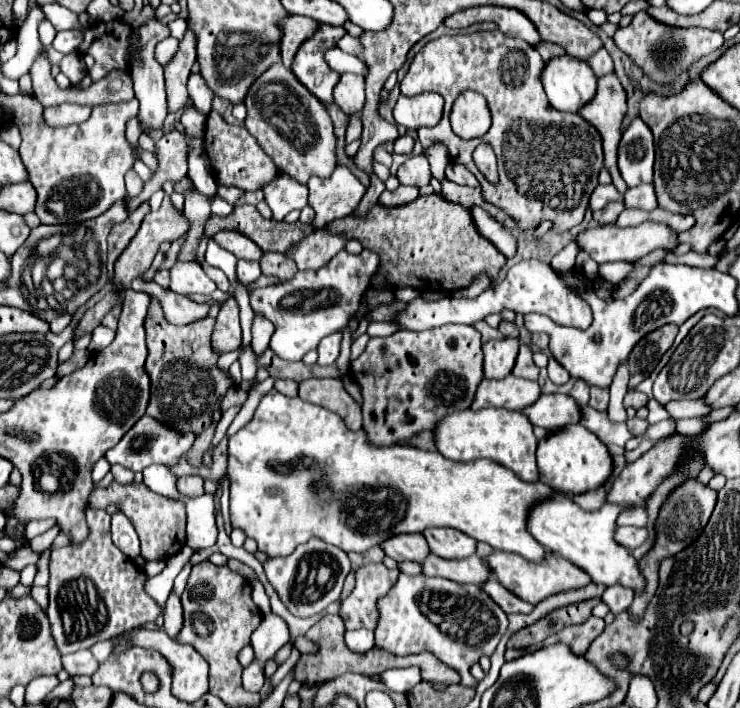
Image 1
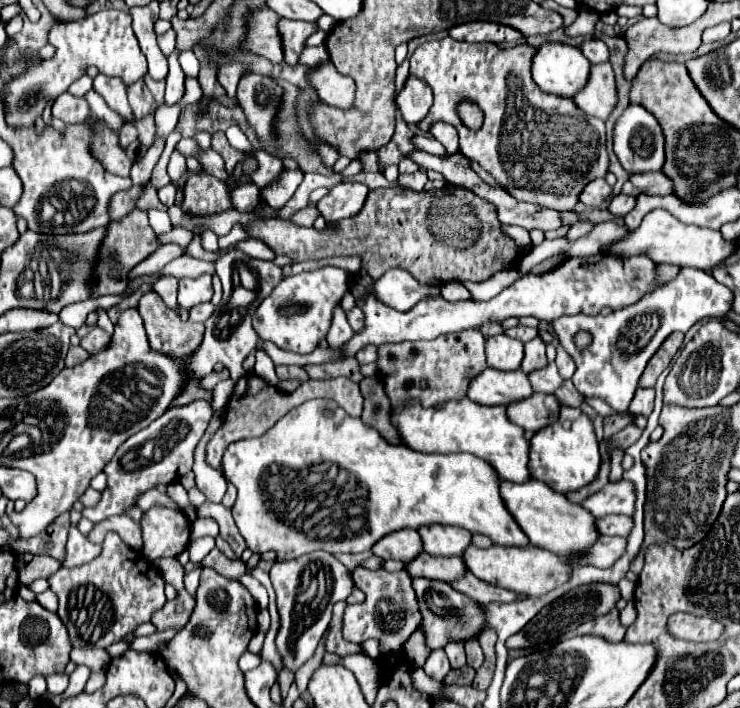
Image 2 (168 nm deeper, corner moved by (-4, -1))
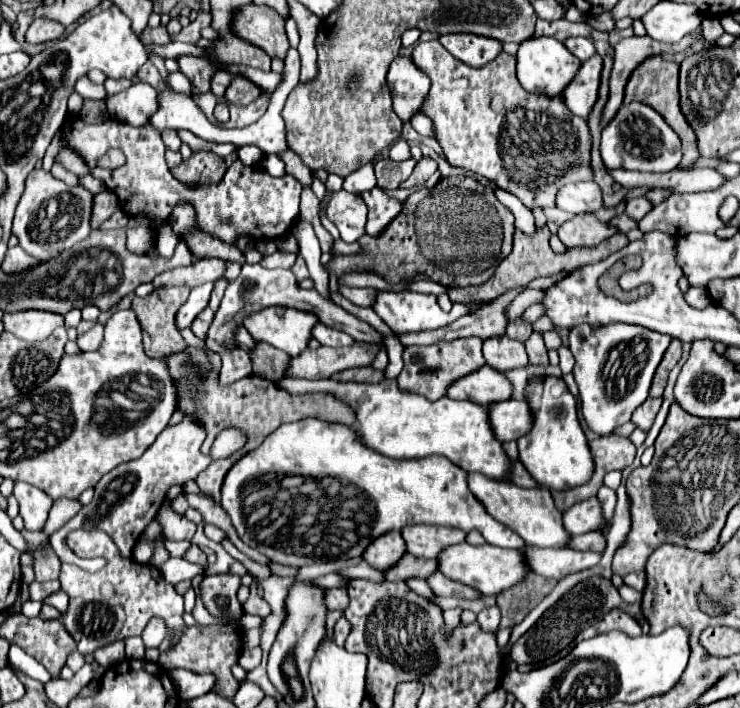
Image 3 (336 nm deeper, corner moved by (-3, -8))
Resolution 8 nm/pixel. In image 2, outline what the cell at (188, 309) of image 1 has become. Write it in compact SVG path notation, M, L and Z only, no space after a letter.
M203 303L203 305L197 305L195 309L189 311L189 321L199 321L199 323L205 323L211 313L213 313L213 303Z

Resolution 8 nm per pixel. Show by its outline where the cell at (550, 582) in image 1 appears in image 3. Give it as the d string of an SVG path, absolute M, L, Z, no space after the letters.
M462 542L458 546L450 546L438 556L438 562L444 576L448 576L450 580L462 582L466 586L472 586L486 596L496 596L512 588L514 584L522 582L530 574L530 568L526 568L526 556L522 556L522 550L504 550L490 544L470 546Z

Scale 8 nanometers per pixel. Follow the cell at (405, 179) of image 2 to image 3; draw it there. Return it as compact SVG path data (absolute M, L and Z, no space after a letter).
M422 158L418 164L416 164L416 168L414 168L414 172L410 174L410 178L408 180L404 180L402 184L400 184L400 188L412 188L412 186L422 186L432 174L436 172L436 162L434 160L430 160L430 158Z

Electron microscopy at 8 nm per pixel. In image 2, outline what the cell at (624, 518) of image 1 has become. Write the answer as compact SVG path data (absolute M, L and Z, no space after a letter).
M607 515L595 521L595 529L599 535L619 535L625 537L627 529L631 529L631 517L619 517L619 515Z

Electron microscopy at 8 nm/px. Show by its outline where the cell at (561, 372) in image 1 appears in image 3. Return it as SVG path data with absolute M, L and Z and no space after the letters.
M560 346L558 354L560 354L560 370L562 370L562 374L572 372L572 368L574 368L574 356L568 350L568 346Z

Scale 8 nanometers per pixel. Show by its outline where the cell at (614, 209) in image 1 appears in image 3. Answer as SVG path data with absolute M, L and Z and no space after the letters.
M632 198L626 202L626 208L624 208L624 214L628 214L632 220L640 220L648 210L652 208L652 204L646 200L646 198Z

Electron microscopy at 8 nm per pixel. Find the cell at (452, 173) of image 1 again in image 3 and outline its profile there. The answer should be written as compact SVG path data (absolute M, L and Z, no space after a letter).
M580 214L574 216L572 220L564 222L558 230L558 238L568 246L568 248L582 248L582 246L596 246L602 240L610 238L616 234L614 228L608 224L600 222L594 214Z

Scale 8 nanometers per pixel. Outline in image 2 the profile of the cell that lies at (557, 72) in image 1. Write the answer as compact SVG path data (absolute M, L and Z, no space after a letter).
M545 41L535 49L531 75L541 91L575 97L575 93L587 85L589 65L579 47Z

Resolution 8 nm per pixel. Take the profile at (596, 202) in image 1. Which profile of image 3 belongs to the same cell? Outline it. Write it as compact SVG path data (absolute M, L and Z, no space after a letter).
M594 180L566 184L558 192L556 206L570 214L596 212L602 206L602 190Z

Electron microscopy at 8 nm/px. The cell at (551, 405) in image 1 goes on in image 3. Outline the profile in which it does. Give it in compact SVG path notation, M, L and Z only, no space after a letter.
M504 400L500 404L488 406L488 416L500 442L518 440L520 436L526 436L526 432L530 432L534 424L534 416L528 404L518 400Z

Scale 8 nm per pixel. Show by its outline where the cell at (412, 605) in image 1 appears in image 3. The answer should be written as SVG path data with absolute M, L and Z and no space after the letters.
M412 578L412 580L406 580L406 584L410 586L410 590L414 590L418 596L422 596L424 600L430 600L430 602L436 602L436 594L430 590L430 586L426 584L426 580L418 580L418 578Z

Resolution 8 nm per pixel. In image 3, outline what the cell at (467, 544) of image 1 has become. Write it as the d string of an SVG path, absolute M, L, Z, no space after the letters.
M406 526L402 528L408 552L420 558L436 558L446 546L466 540L466 532L446 526Z

